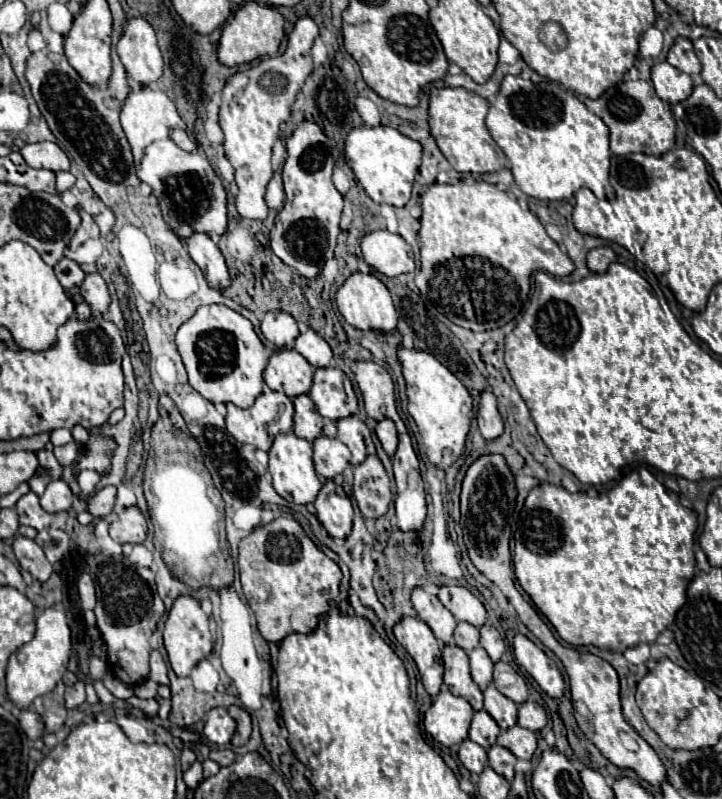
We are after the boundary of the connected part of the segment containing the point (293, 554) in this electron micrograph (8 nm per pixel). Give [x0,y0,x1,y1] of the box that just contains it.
[239,516,341,642]

